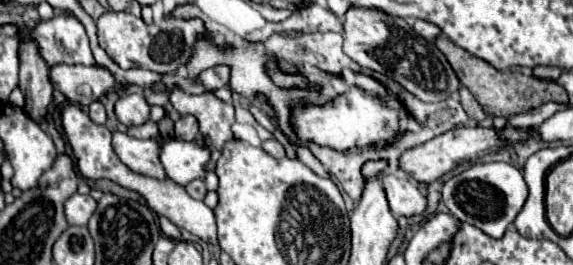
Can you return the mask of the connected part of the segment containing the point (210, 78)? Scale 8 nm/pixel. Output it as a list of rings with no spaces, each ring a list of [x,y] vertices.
[[[216,65],[216,67],[210,67],[206,71],[202,71],[198,77],[196,77],[198,83],[202,83],[208,91],[216,91],[220,87],[226,87],[228,81],[230,81],[230,67],[228,65]]]

